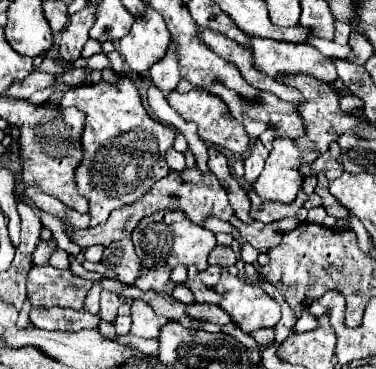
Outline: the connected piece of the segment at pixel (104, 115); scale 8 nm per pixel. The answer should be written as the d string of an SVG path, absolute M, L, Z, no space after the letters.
M121 77L117 85L99 81L69 89L61 99L63 107L79 107L87 113L83 131L83 161L77 169L77 189L91 203L91 225L105 223L111 211L137 201L159 179L169 173L165 153L173 147L175 129L147 115L139 91L129 77Z

